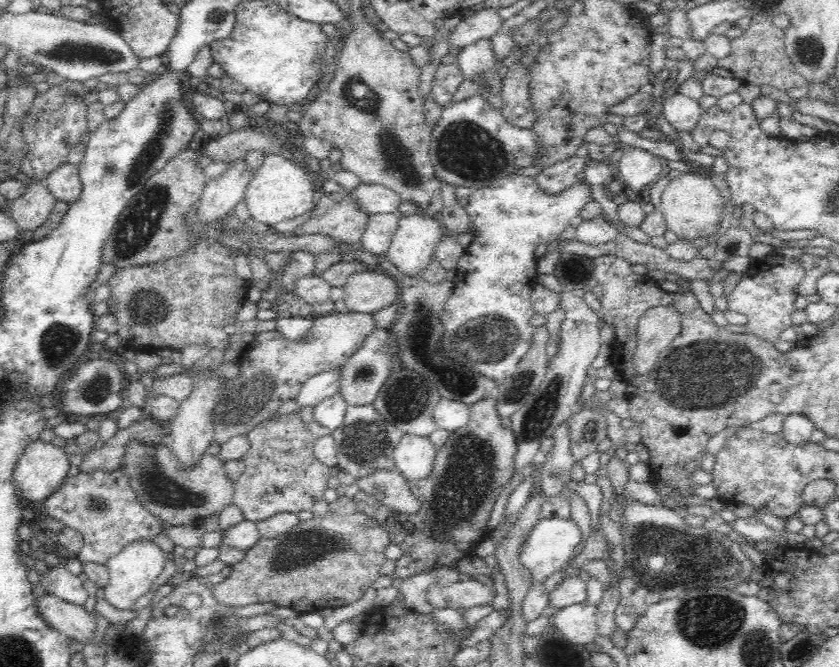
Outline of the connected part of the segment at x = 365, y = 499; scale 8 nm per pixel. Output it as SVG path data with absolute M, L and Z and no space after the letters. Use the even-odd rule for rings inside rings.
M497 395L479 400L470 407L470 418L466 426L449 434L445 445L437 452L433 462L432 474L426 479L410 483L412 494L421 503L421 509L415 515L408 515L396 522L389 522L390 512L386 512L382 504L378 503L372 495L359 491L353 501L362 512L371 516L378 524L382 525L391 537L391 543L400 546L402 556L398 558L394 576L405 580L419 573L432 573L440 568L457 568L458 562L464 559L477 557L475 549L488 535L490 513L494 508L500 490L510 482L515 472L515 458L518 452L518 443L515 432L511 427L505 427L497 411ZM404 520L412 522L415 531L411 535L404 535L402 524Z

